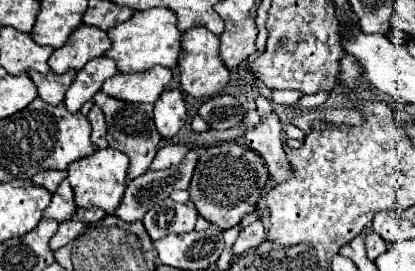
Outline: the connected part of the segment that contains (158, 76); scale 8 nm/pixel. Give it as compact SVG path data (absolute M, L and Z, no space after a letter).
M153 66L147 72L135 72L135 74L115 74L113 78L103 82L103 92L107 96L113 96L125 102L155 102L161 96L161 92L167 90L171 76L173 76L171 70L165 66Z

